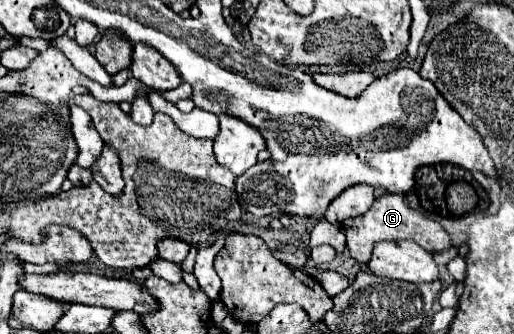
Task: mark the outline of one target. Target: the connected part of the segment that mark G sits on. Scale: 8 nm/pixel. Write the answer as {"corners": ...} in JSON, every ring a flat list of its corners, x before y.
{"corners":[[383,195,379,197,373,207,357,217,347,219,345,223,341,223,345,237,347,237,347,249,351,253,351,257,363,265,367,265,371,261,371,249,375,243,379,241,401,241,401,239,411,239,417,245,421,245,425,251,429,253,437,253,443,251,447,247,451,247,451,239,449,233,433,219,427,219,423,213,415,211,409,201,405,197,393,197,393,195]]}

